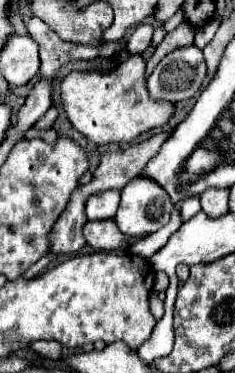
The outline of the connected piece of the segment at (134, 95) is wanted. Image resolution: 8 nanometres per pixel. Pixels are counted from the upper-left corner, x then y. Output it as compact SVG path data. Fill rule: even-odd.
M129 56L127 62L117 64L115 68L111 68L111 72L101 72L101 70L93 70L93 72L71 72L69 76L63 78L61 98L63 98L63 108L65 108L71 124L81 134L85 134L89 140L93 140L95 144L131 142L139 134L143 134L143 132L147 132L151 128L165 126L169 122L169 118L173 116L173 112L175 112L175 104L169 104L165 100L153 100L149 96L143 56Z

